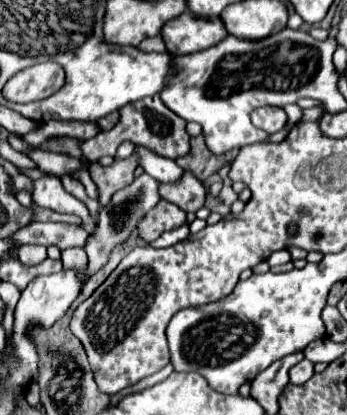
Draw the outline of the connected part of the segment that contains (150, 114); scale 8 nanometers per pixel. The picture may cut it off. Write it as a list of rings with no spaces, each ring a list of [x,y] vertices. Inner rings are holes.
[[[158,95],[154,97],[144,97],[142,101],[136,101],[132,105],[126,105],[120,109],[120,121],[114,129],[110,131],[100,131],[94,139],[82,141],[82,153],[88,161],[98,161],[104,155],[116,155],[116,147],[130,139],[136,145],[144,145],[144,149],[152,149],[152,153],[160,153],[160,157],[168,159],[178,159],[186,157],[190,153],[190,135],[186,131],[186,121],[174,115]]]

